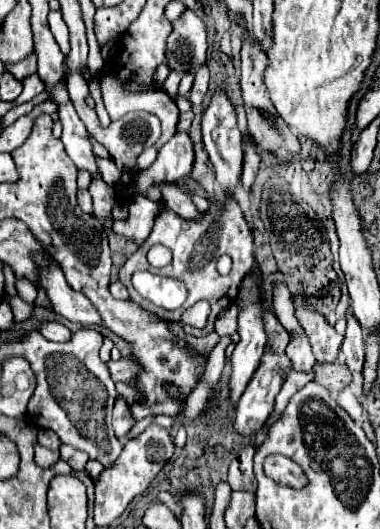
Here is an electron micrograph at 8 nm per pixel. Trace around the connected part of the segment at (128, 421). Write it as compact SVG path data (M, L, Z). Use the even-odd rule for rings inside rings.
M118 397L116 405L114 405L114 431L116 431L116 437L122 439L124 435L128 435L128 431L134 427L134 423L136 421L132 419L130 405L126 403L124 397Z

